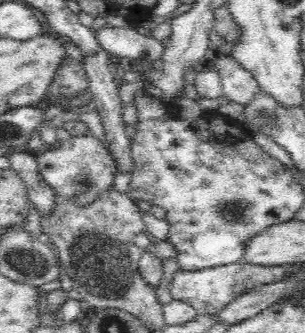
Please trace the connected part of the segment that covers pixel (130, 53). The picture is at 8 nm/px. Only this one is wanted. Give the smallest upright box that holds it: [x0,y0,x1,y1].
[95,25,165,62]

